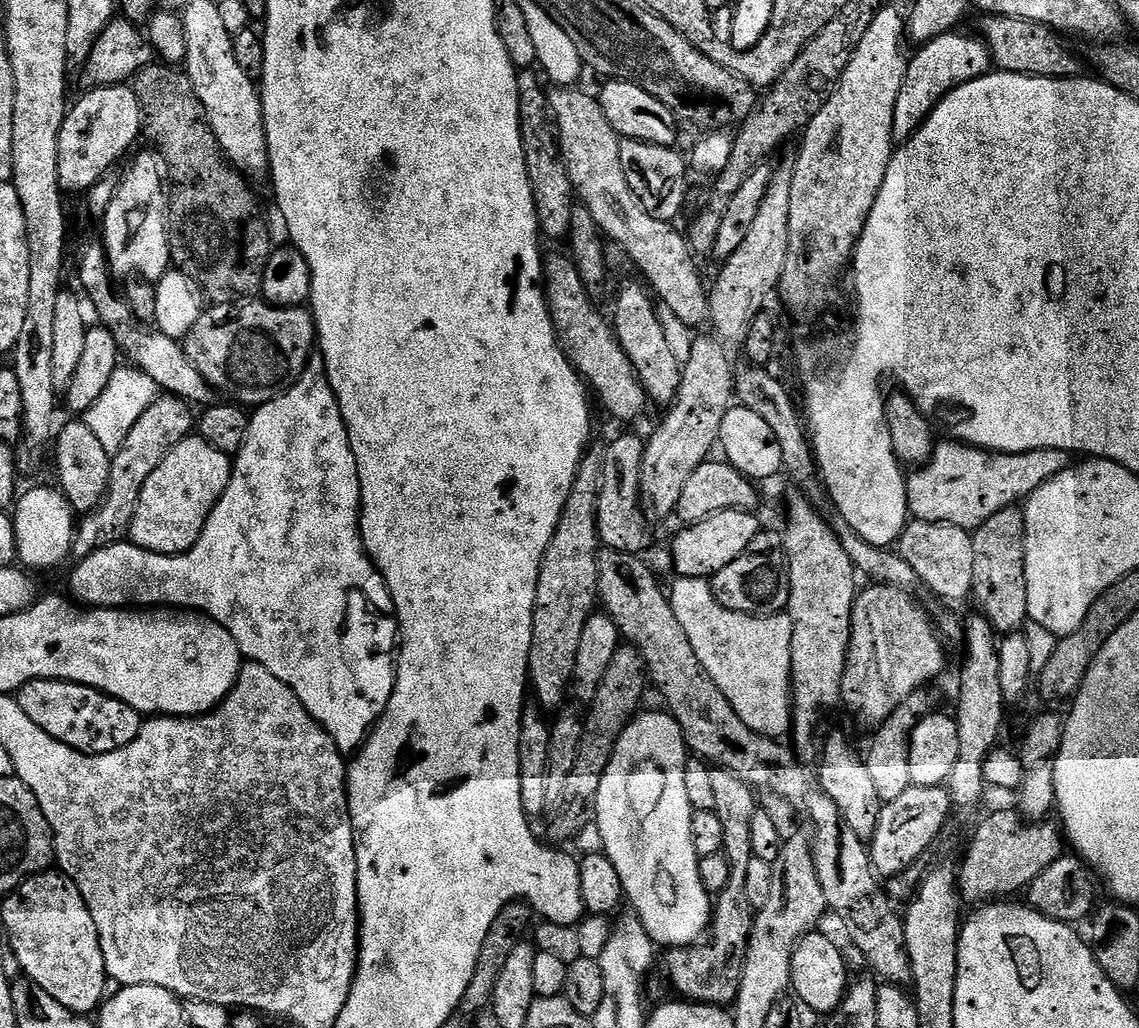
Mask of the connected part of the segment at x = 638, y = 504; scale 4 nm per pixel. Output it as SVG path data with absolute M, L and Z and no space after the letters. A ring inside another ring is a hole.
M620 436L612 445L607 445L604 457L604 485L600 491L598 502L598 530L600 543L605 549L613 548L619 552L644 554L652 544L652 532L644 521L645 509L640 499L640 475L642 474L642 460L644 458L645 441L636 436Z

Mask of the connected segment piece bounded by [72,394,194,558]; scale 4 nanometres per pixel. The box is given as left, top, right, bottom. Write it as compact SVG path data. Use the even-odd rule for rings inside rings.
M159 395L154 403L138 418L134 430L126 434L126 442L112 456L112 469L108 493L94 512L89 512L79 521L72 541L72 556L83 558L96 552L99 548L109 548L115 544L125 543L129 539L134 510L138 510L138 498L142 498L142 486L146 486L146 478L162 466L166 454L178 446L190 435L194 428L194 412L190 404L177 396Z

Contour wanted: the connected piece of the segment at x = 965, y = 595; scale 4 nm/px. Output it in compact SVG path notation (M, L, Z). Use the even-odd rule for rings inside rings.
M912 520L900 533L898 551L906 562L910 562L910 570L914 570L917 581L925 584L936 596L944 600L968 600L972 595L972 582L974 580L974 542L972 532L967 528L959 528L953 524L935 524Z

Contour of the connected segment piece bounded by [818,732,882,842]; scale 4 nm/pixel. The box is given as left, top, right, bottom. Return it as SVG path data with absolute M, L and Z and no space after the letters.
M832 732L822 744L822 755L818 760L818 779L820 789L838 806L841 818L858 834L862 841L871 841L874 830L878 830L878 818L882 802L876 793L874 782L870 778L870 770L865 757L860 756L848 745L848 740L840 732Z

